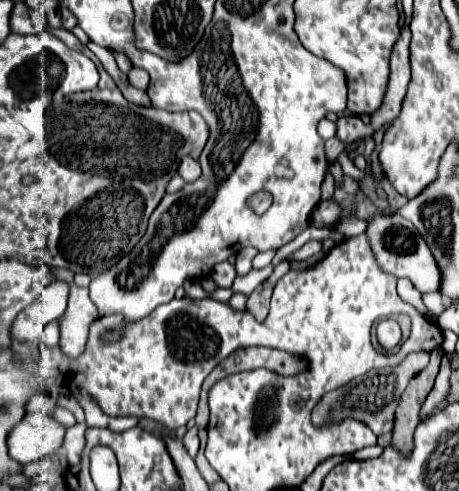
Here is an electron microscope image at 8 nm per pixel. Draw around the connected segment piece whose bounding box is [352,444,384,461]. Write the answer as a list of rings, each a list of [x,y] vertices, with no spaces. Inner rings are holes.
[[[378,444],[374,446],[364,447],[364,449],[360,449],[360,451],[356,451],[356,453],[352,453],[353,460],[363,461],[366,459],[376,458],[382,454],[384,449],[380,447]]]

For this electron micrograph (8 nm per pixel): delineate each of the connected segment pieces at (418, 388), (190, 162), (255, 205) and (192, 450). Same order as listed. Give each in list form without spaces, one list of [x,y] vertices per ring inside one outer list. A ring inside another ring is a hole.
[[[436,349],[430,353],[430,363],[424,371],[420,371],[406,387],[398,411],[396,411],[396,427],[394,427],[394,437],[392,443],[402,451],[410,453],[412,451],[412,433],[420,421],[420,407],[426,399],[426,395],[432,391],[438,367],[442,359],[442,349]]]
[[[184,157],[182,163],[180,163],[178,173],[180,173],[186,181],[194,181],[194,179],[200,177],[200,163],[194,161],[194,159],[190,159],[190,157]]]
[[[256,193],[256,195],[252,195],[250,197],[250,207],[258,213],[258,215],[262,215],[262,213],[266,213],[266,209],[272,205],[272,197],[270,197],[270,193]]]
[[[192,427],[192,429],[188,429],[182,441],[184,441],[184,445],[186,445],[188,453],[190,453],[192,457],[196,457],[196,455],[198,455],[198,449],[200,449],[200,439],[198,439],[198,427]]]

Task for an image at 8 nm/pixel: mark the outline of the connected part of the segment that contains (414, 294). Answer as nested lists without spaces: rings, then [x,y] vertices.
[[[398,279],[398,295],[406,301],[406,303],[410,303],[410,305],[414,305],[414,307],[425,317],[428,317],[430,321],[434,324],[438,325],[438,317],[432,314],[424,305],[422,301],[422,293],[418,293],[416,289],[414,289],[414,285],[408,281],[408,279]]]

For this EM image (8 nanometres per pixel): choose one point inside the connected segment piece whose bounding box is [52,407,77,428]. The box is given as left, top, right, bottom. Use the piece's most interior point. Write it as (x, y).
(64, 416)

